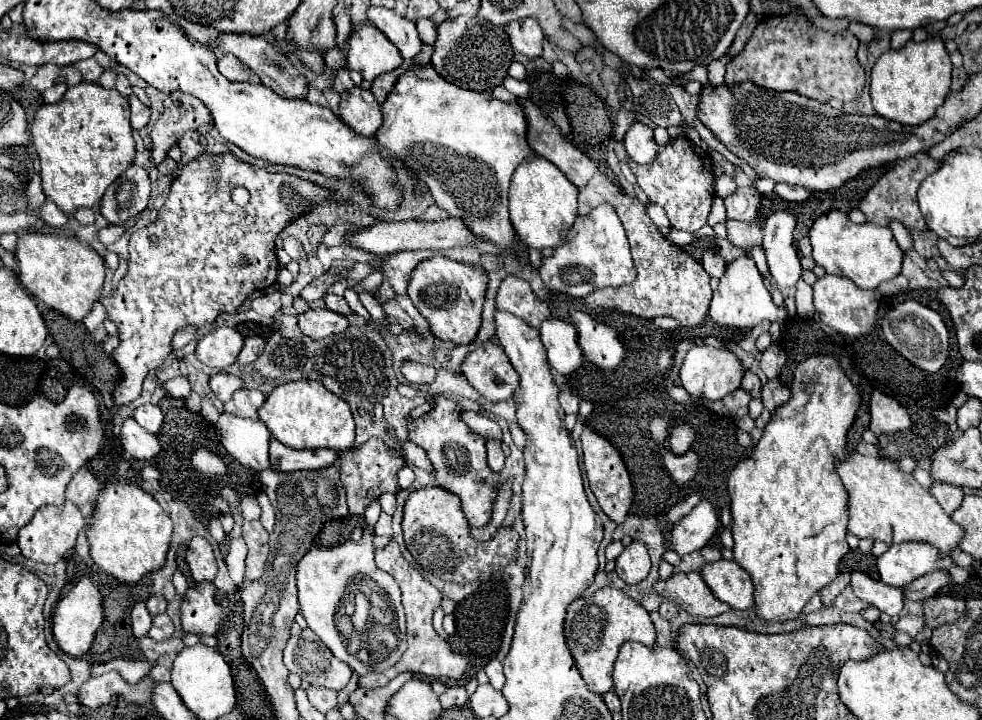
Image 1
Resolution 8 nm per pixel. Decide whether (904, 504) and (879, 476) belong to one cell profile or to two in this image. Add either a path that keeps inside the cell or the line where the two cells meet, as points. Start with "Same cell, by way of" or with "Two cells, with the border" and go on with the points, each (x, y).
Same cell, by way of (886, 495)

